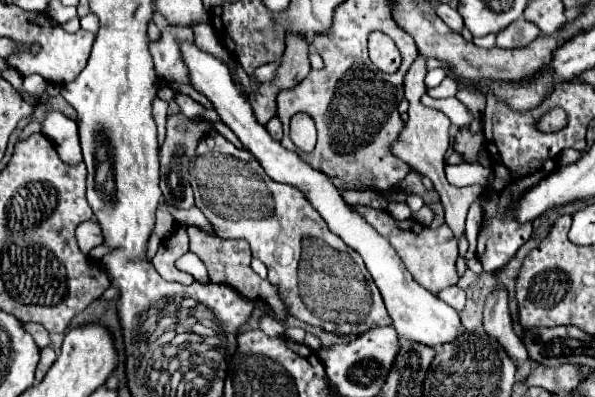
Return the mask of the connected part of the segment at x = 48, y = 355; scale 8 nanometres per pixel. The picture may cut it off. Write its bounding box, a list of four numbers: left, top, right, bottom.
[37,347,57,381]

